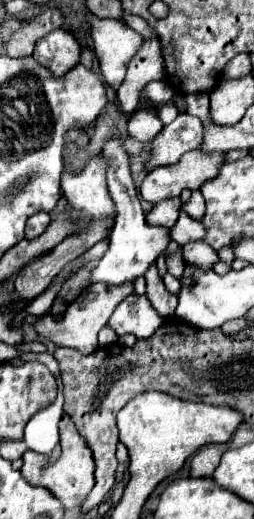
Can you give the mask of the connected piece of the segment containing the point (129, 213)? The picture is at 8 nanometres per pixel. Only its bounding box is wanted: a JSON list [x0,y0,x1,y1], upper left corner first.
[90,132,170,284]

